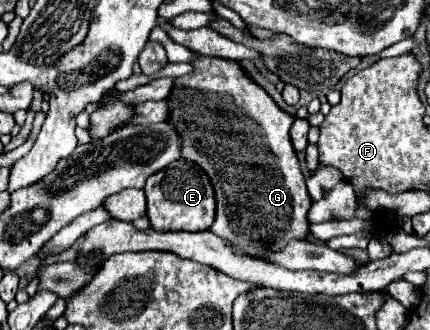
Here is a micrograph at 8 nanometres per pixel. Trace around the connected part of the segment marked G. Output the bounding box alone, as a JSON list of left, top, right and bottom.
[168,56,312,254]

